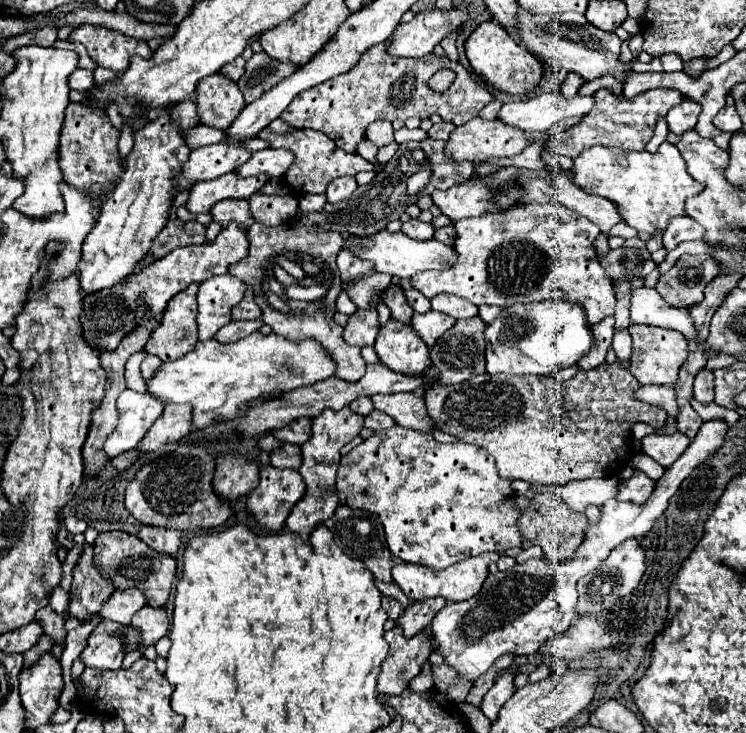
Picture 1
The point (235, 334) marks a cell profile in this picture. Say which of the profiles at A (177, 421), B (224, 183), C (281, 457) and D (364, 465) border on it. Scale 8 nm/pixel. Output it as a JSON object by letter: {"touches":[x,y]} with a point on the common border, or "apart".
{"A":"apart","B":"apart","C":"apart","D":"apart"}

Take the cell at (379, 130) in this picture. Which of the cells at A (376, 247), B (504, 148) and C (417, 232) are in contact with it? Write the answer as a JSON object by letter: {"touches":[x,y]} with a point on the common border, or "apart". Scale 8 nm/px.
{"A":"apart","B":"apart","C":"apart"}

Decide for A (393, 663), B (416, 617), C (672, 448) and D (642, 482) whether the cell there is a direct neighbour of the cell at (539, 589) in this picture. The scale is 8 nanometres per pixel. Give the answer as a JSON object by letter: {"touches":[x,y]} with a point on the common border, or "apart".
{"A":{"touches":[436,641]},"B":{"touches":[437,613]},"C":{"touches":[679,457]},"D":{"touches":[640,502]}}

